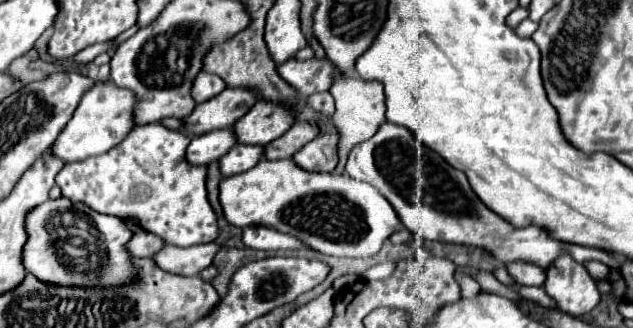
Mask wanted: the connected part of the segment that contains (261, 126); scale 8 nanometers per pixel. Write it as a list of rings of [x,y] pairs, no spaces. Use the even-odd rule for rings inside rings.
[[[257,102],[249,114],[241,116],[233,124],[233,134],[237,138],[237,144],[257,144],[265,146],[271,140],[279,138],[289,130],[293,124],[293,114],[287,106],[273,104],[273,102]]]

